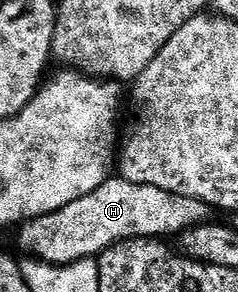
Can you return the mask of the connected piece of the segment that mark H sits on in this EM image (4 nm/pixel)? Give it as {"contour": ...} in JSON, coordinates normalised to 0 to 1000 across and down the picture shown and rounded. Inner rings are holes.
{"contour":[[[462,603],[450,620],[433,630],[416,630],[416,644],[399,644],[399,658],[366,658],[366,671],[332,671],[332,685],[298,685],[298,699],[282,699],[265,712],[248,712],[231,726],[210,733],[185,733],[160,747],[130,747],[92,764],[84,764],[80,791],[88,788],[88,805],[76,808],[71,829],[109,856],[109,873],[134,877],[143,887],[168,890],[176,897],[210,897],[223,911],[277,911],[303,897],[328,897],[353,884],[403,887],[441,856],[466,853],[475,842],[492,839],[496,829],[525,829],[550,815],[710,815],[718,801],[731,808],[756,805],[765,791],[790,788],[845,764],[866,764],[878,750],[878,729],[887,729],[887,709],[878,699],[861,695],[836,678],[786,671],[786,668],[744,668],[739,661],[702,658],[685,644],[651,644],[647,637],[622,637],[618,630],[567,630],[550,616],[504,603]]]}

